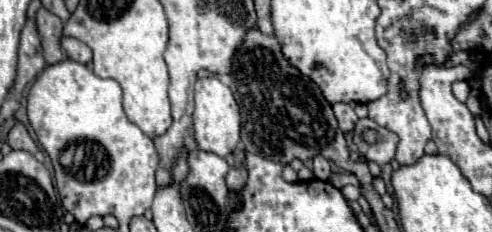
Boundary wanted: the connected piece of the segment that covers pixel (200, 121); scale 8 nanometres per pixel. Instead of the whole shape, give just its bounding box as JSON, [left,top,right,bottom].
[192,76,240,158]

